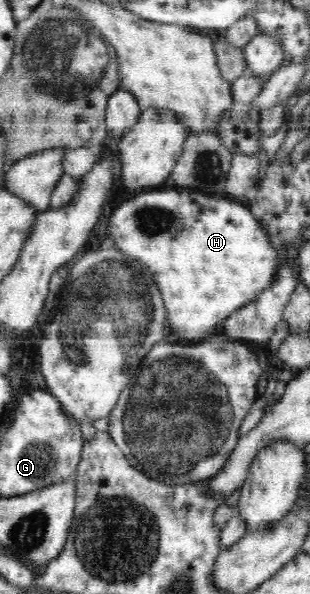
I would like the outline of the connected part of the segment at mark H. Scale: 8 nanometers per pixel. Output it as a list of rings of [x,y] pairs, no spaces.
[[[169,185],[124,199],[111,212],[106,233],[114,239],[118,251],[144,263],[153,272],[175,333],[166,341],[174,343],[200,339],[200,333],[224,322],[230,314],[257,299],[262,291],[270,289],[280,273],[280,255],[270,244],[269,233],[242,200],[214,198]]]

